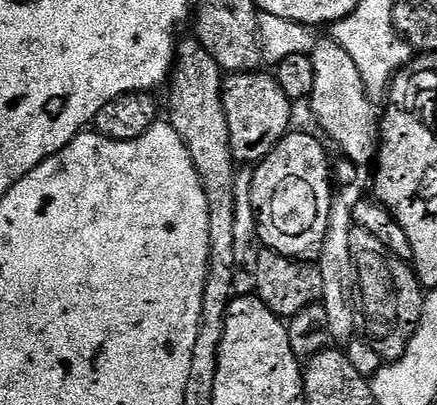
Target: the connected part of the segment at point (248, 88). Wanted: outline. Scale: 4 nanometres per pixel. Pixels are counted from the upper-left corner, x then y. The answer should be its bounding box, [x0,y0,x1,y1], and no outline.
[222,73,292,164]

